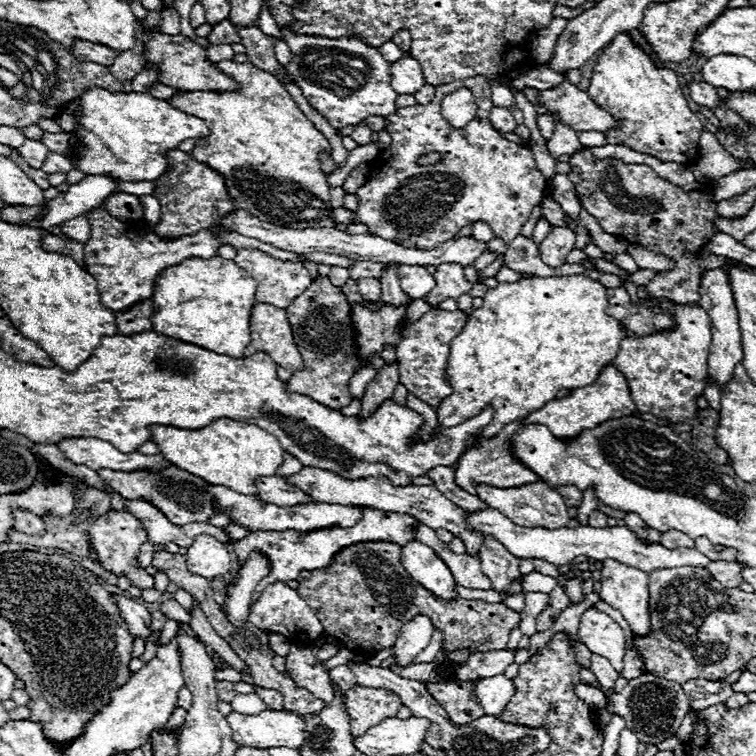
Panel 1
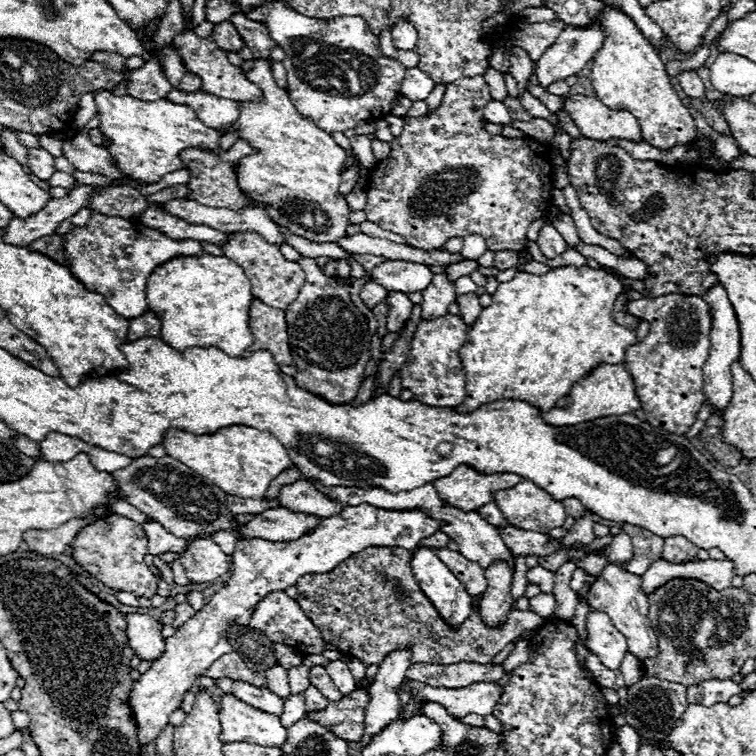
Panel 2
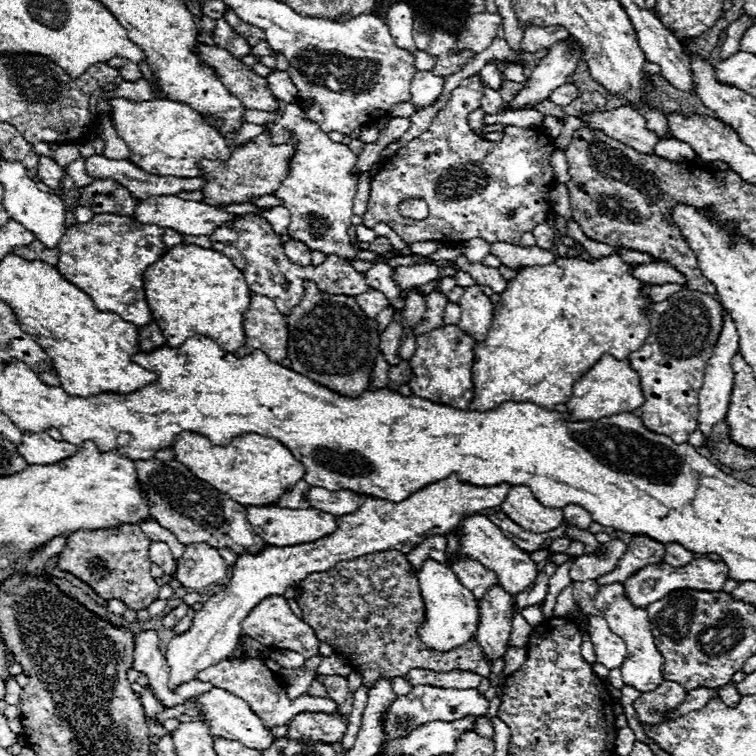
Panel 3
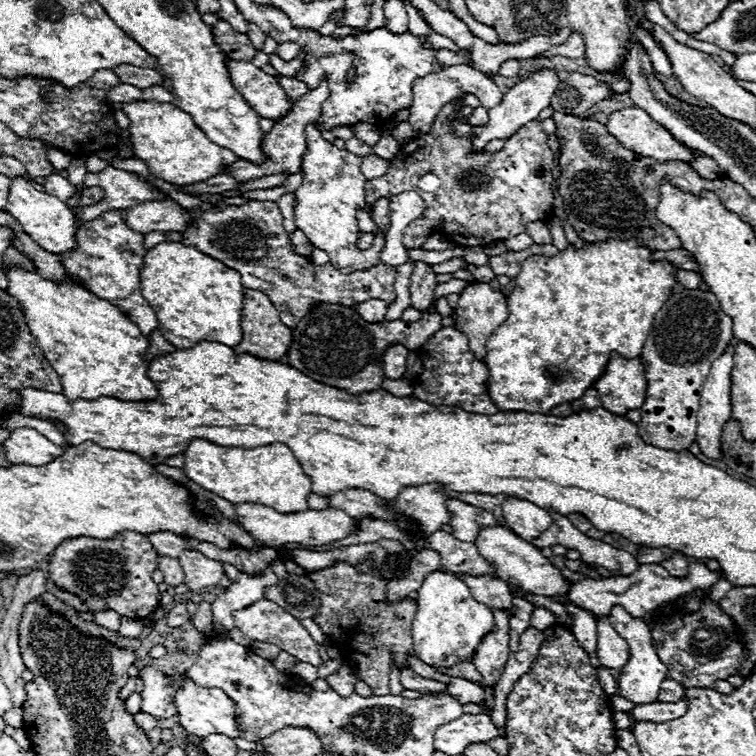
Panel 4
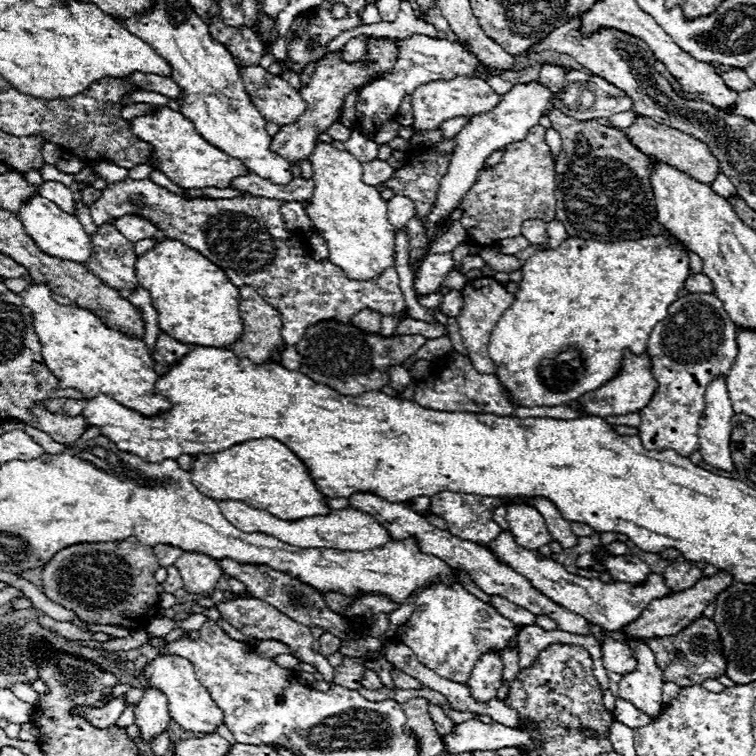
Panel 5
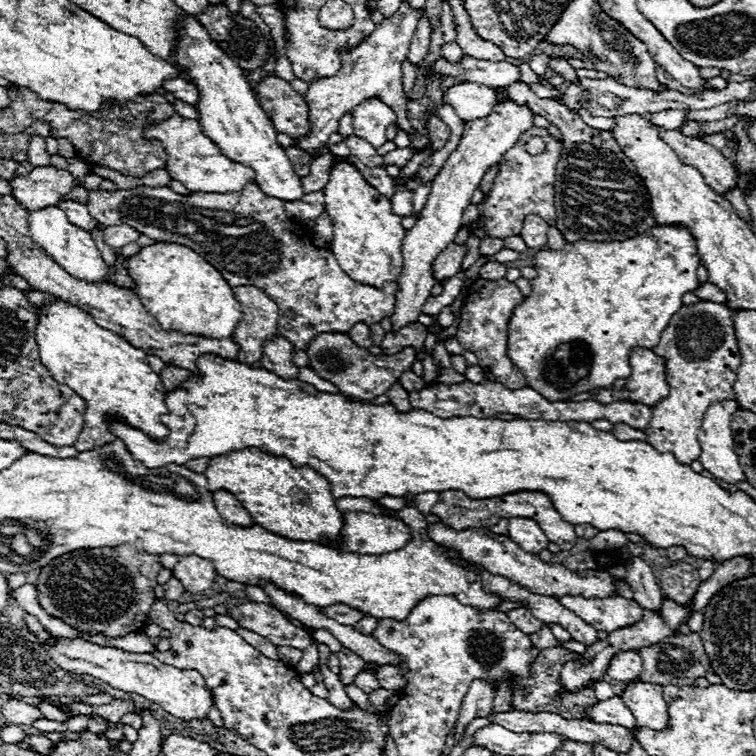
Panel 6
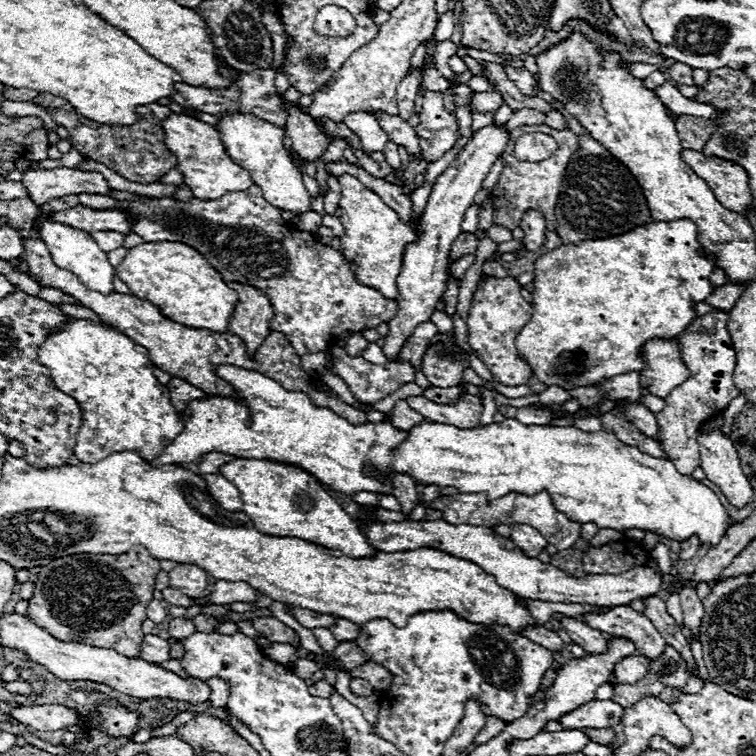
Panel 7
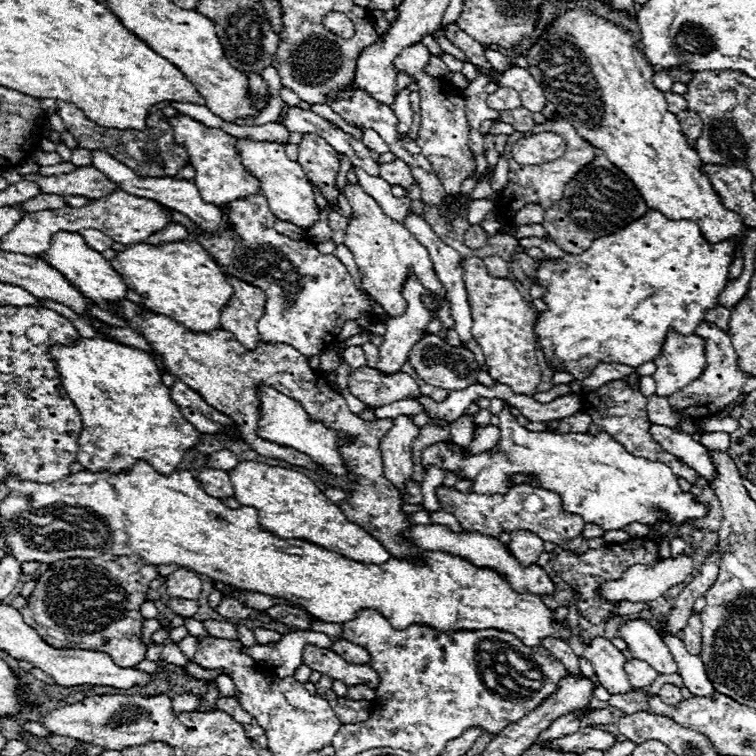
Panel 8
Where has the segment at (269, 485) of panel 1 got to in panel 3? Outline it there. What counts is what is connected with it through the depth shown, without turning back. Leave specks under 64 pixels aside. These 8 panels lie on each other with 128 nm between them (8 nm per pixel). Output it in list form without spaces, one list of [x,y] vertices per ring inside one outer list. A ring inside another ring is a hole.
[[[310,486],[306,492],[306,500],[308,500],[310,508],[328,512],[338,518],[342,514],[354,512],[366,500],[366,496],[362,496],[358,492],[326,492],[322,488]]]

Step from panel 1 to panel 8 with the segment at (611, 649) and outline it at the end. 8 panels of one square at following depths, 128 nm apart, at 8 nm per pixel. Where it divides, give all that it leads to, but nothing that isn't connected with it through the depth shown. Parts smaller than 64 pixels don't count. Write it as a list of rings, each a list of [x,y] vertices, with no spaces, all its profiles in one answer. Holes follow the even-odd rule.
[[[636,658],[626,660],[624,670],[628,674],[632,688],[644,688],[646,684],[652,684],[658,676],[658,672],[654,668],[650,668],[650,664],[646,664],[644,660],[636,660]]]

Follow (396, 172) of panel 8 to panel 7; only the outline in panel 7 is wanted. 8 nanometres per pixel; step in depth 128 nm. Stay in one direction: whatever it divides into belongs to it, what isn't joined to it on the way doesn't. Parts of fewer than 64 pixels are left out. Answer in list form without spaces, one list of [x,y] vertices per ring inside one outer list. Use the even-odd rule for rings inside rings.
[[[352,148],[352,152],[358,158],[358,162],[362,164],[362,168],[366,168],[366,172],[372,174],[372,176],[384,176],[386,178],[390,172],[394,172],[385,161],[376,162],[368,154],[360,154],[358,156],[358,148]]]

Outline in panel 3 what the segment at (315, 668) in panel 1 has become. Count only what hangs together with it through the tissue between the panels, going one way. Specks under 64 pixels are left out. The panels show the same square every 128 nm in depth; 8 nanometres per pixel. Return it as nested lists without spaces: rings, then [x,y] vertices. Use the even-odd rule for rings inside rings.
[[[318,674],[316,680],[320,684],[324,684],[328,696],[336,702],[336,704],[342,704],[346,698],[348,698],[348,682],[344,676],[322,676]]]

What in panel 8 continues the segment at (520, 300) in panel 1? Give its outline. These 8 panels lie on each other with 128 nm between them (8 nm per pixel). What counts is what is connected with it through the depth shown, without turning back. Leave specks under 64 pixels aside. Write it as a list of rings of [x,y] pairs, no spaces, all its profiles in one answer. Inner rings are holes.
[[[650,210],[650,212],[646,212],[646,216],[638,218],[634,224],[628,224],[622,232],[616,232],[616,234],[610,234],[610,236],[594,240],[590,244],[590,248],[586,252],[582,252],[582,254],[566,254],[563,259],[547,259],[542,262],[538,266],[538,270],[536,270],[536,276],[540,280],[540,286],[546,288],[546,294],[542,296],[542,300],[548,306],[548,310],[540,312],[538,322],[534,324],[534,334],[536,334],[540,350],[546,356],[548,366],[550,368],[554,366],[552,368],[554,372],[568,372],[568,374],[572,374],[574,380],[584,380],[584,378],[588,378],[594,372],[598,362],[618,362],[618,364],[626,364],[626,366],[632,366],[632,368],[638,368],[638,366],[642,366],[646,362],[652,362],[660,354],[664,338],[666,338],[666,334],[670,330],[674,330],[678,334],[692,334],[696,324],[704,320],[704,312],[708,308],[718,306],[718,296],[720,296],[722,288],[728,282],[728,266],[734,260],[734,252],[736,252],[736,240],[708,244],[702,238],[702,232],[700,232],[700,228],[698,228],[698,224],[694,220],[668,220],[660,212]]]

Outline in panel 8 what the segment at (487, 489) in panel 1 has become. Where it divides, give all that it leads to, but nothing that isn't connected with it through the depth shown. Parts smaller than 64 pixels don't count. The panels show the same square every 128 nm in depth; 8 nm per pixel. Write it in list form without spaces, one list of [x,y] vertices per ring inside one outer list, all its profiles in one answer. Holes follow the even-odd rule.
[[[514,530],[508,548],[522,564],[536,564],[536,558],[544,552],[544,540],[530,530]]]

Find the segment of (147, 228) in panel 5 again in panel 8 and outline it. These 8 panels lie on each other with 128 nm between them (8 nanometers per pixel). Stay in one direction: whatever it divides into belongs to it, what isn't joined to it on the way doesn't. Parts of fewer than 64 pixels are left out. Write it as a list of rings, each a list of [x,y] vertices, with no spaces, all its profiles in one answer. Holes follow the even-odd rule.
[[[82,230],[80,234],[90,244],[90,248],[94,248],[98,252],[104,252],[104,250],[108,250],[114,244],[114,240],[110,236],[106,236],[106,234],[98,232],[98,230]]]

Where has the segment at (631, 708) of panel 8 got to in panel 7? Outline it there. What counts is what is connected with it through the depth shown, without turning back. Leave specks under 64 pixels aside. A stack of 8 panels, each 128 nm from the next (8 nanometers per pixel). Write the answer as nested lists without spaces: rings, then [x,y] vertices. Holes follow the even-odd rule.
[[[666,644],[664,652],[656,658],[650,660],[650,670],[648,674],[638,680],[636,684],[626,684],[614,688],[612,700],[622,704],[626,708],[628,704],[634,704],[634,700],[642,696],[658,696],[662,688],[672,686],[672,688],[684,688],[690,678],[690,670],[680,656],[678,650],[674,650],[670,644]]]

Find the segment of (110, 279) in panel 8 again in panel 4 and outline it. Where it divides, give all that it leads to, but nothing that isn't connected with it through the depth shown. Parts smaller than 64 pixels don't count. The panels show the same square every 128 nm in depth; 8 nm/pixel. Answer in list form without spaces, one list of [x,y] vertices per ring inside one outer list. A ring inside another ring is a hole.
[[[16,176],[12,178],[10,184],[10,194],[8,194],[8,204],[4,208],[10,216],[14,216],[22,230],[44,250],[54,252],[54,254],[62,254],[68,250],[74,250],[74,234],[76,234],[76,220],[72,218],[70,208],[56,196],[50,196],[46,192],[38,192],[34,190],[34,186],[22,178]]]

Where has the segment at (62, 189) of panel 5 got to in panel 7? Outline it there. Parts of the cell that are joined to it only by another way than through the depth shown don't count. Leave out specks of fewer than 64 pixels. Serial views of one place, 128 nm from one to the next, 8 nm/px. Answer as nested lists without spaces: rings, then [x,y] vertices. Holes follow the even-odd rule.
[[[82,204],[60,210],[54,214],[54,220],[68,224],[72,228],[84,230],[84,232],[98,232],[98,230],[116,230],[116,232],[126,232],[130,234],[130,222],[126,220],[124,212],[110,210],[110,212],[94,212]]]

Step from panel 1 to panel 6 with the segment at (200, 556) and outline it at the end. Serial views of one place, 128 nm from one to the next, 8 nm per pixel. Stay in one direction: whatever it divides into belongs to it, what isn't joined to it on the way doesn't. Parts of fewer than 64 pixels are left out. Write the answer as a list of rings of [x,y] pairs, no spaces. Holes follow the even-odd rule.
[[[188,554],[188,556],[182,556],[180,562],[172,568],[172,576],[176,576],[182,582],[186,592],[196,594],[212,588],[216,570],[210,560],[204,560],[196,554],[194,556]]]

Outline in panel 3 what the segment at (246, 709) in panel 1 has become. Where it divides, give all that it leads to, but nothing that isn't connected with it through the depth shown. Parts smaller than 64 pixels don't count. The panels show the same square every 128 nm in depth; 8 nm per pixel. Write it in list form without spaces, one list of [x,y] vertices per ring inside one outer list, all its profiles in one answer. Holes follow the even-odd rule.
[[[244,656],[238,658],[236,662],[222,660],[222,664],[216,664],[214,668],[202,670],[196,678],[204,680],[204,682],[208,680],[214,686],[224,688],[224,690],[232,692],[234,696],[246,700],[250,704],[250,708],[254,708],[254,712],[258,712],[258,716],[262,716],[266,720],[266,726],[270,726],[270,728],[288,724],[298,712],[336,712],[338,710],[338,704],[334,704],[334,700],[330,700],[328,696],[326,698],[312,698],[308,694],[302,694],[294,702],[288,700],[280,676],[276,676],[272,670],[268,670],[262,660],[250,660]]]

